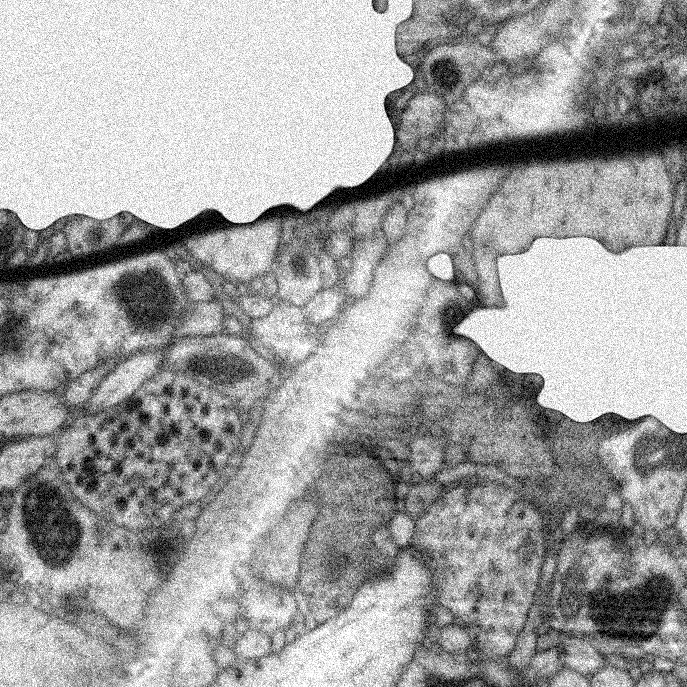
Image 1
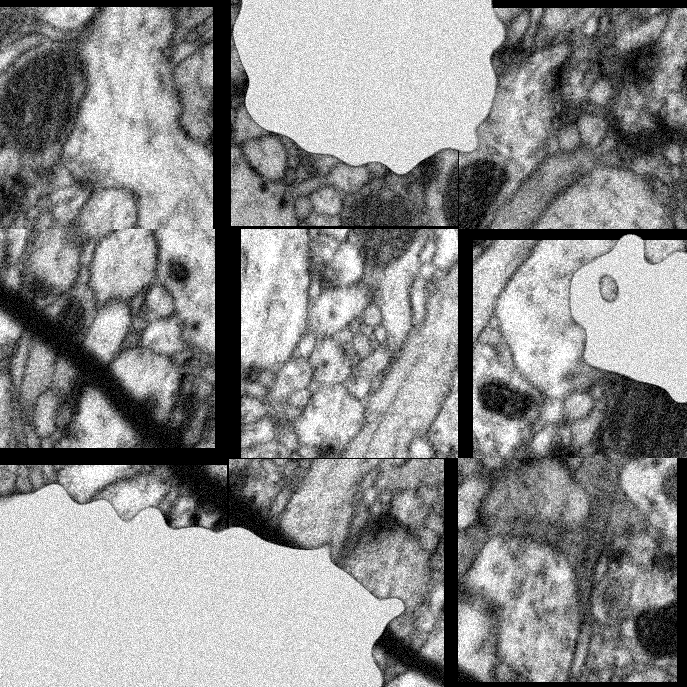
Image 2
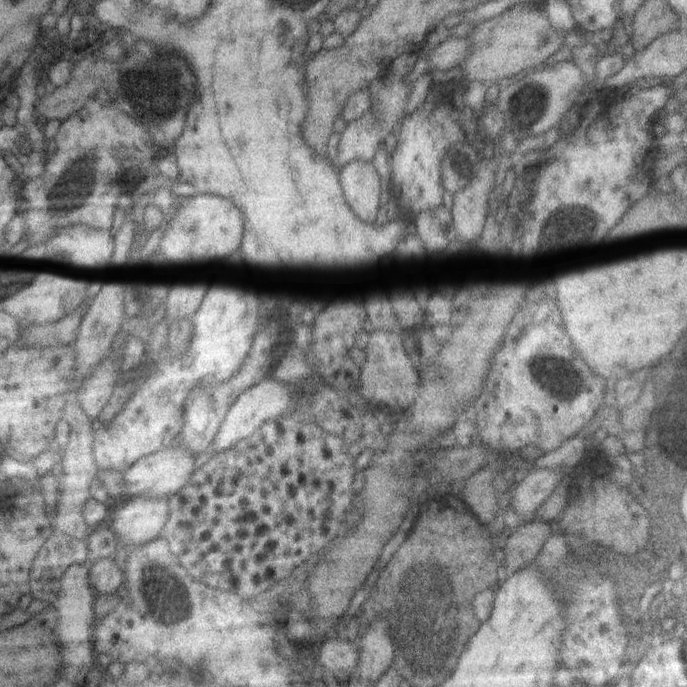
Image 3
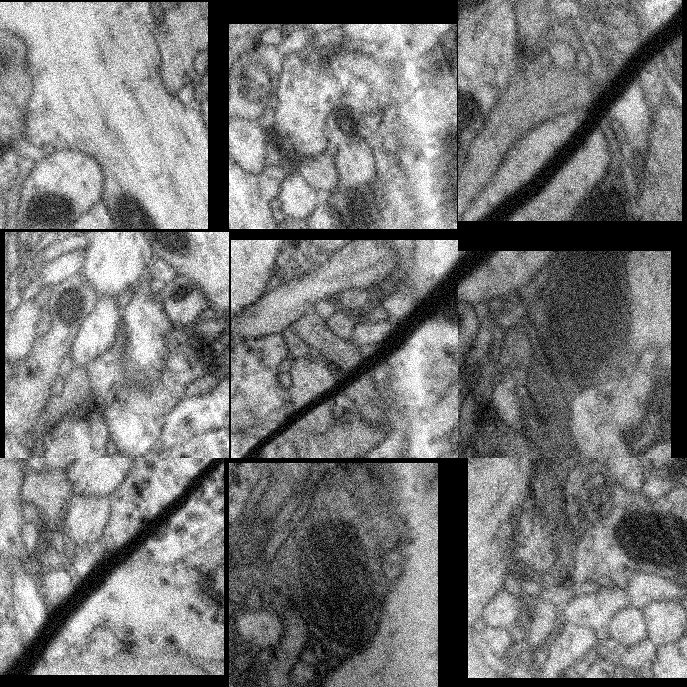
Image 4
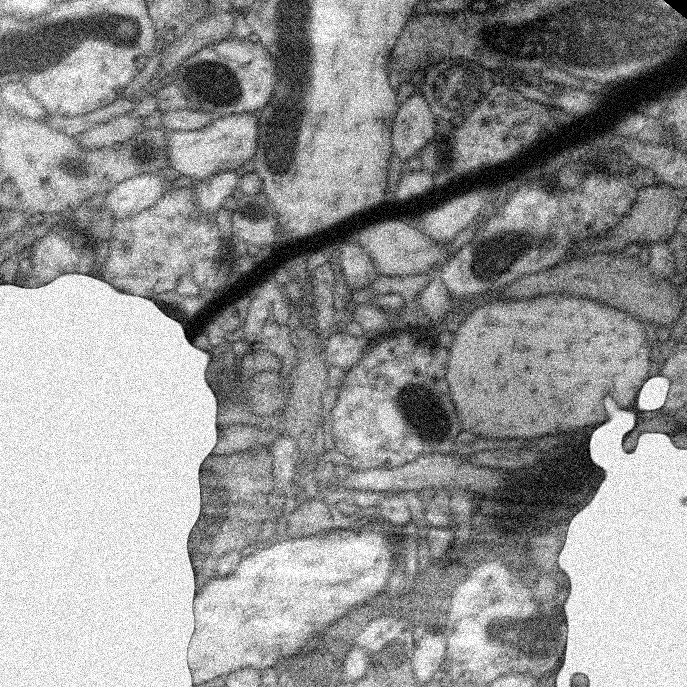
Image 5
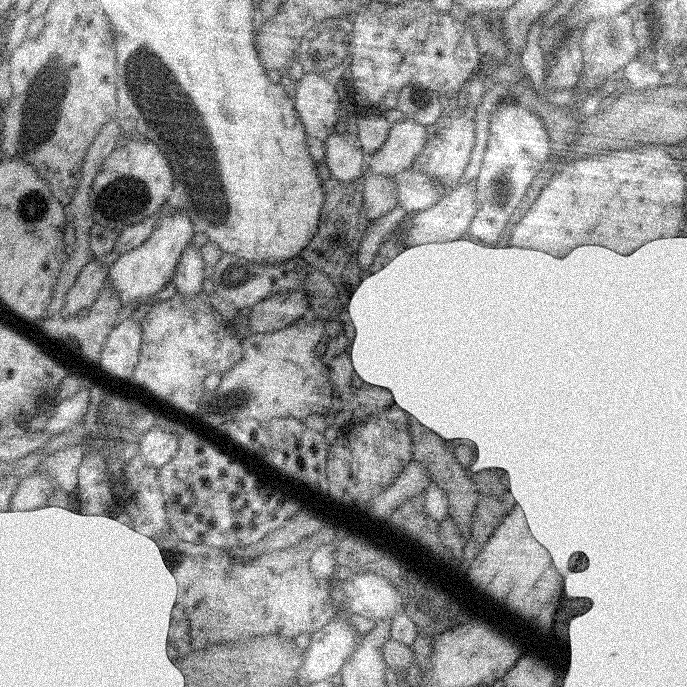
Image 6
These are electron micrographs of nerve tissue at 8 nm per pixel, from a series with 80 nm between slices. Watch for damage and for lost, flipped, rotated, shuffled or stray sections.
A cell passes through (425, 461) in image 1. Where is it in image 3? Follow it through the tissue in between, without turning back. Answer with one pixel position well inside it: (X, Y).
(538, 485)

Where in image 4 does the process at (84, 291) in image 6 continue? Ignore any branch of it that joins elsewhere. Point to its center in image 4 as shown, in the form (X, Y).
(23, 332)

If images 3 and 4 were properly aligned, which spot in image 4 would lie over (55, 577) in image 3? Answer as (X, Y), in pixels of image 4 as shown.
(2, 601)

